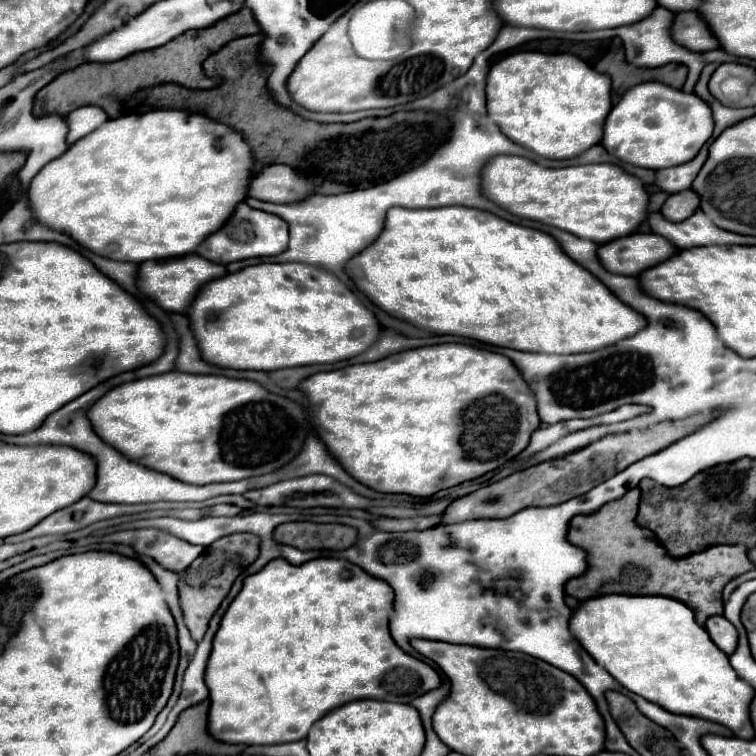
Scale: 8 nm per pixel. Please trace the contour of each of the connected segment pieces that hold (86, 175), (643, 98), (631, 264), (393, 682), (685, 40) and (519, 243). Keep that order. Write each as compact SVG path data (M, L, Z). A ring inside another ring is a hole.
M171 109L149 111L143 115L125 115L119 119L109 119L105 125L101 125L101 129L89 133L89 137L71 145L61 157L57 157L57 161L51 161L49 165L45 165L45 169L41 169L41 173L33 179L33 183L29 187L29 207L39 223L65 231L73 239L77 239L81 245L85 245L87 249L91 249L103 257L115 259L115 261L129 259L133 263L143 263L149 259L181 257L181 255L193 253L201 245L201 241L205 241L205 237L215 233L229 219L229 215L237 209L237 205L247 199L249 181L253 179L253 173L251 173L253 165L255 165L255 159L253 159L251 145L243 139L241 133L237 133L235 129L231 129L225 123L213 121L203 115L191 115L185 111L171 111Z
M649 81L631 87L611 109L601 145L625 163L657 171L691 161L711 135L713 113L701 97L671 85Z
M633 233L599 247L597 255L611 273L637 277L677 253L677 247L655 233Z
M319 557L313 561L307 561L305 565L291 565L285 559L273 559L269 561L259 573L253 573L245 577L241 593L233 599L227 613L223 615L221 627L213 639L213 651L207 665L205 681L209 687L209 733L215 735L215 739L225 743L249 743L249 745L269 745L269 743L287 743L305 739L309 727L321 719L329 709L335 709L339 705L345 705L353 699L381 699L381 701L395 701L395 703L411 703L415 697L425 695L431 689L437 689L441 685L441 677L435 669L431 669L427 663L417 661L415 657L407 655L397 647L389 633L389 615L393 611L393 589L379 577L369 575L361 567L335 557ZM261 683L263 683L263 695L269 699L269 709L261 709Z
M677 13L673 23L673 37L679 45L693 51L719 49L719 41L699 13Z
M391 207L381 237L349 261L347 273L357 289L393 317L441 335L461 335L519 351L589 353L611 347L647 327L647 319L641 313L635 313L617 295L609 293L609 287L597 281L593 273L577 265L555 237L507 223L489 211L473 207Z

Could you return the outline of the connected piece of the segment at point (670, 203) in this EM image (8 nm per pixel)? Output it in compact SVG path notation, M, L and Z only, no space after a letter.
M687 189L687 191L679 191L679 193L669 195L661 207L661 213L669 221L685 221L697 207L699 207L697 193L693 189Z

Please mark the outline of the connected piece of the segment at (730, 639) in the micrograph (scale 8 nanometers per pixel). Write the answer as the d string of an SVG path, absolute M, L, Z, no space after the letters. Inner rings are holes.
M709 617L705 623L707 633L711 635L713 643L727 655L733 655L737 649L737 629L725 617Z

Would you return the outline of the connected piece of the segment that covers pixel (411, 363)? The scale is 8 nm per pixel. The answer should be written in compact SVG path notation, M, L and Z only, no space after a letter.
M465 343L419 347L375 363L315 373L299 387L309 397L311 423L329 451L349 475L381 493L431 497L441 489L481 477L517 457L541 425L537 399L513 361L505 355Z

